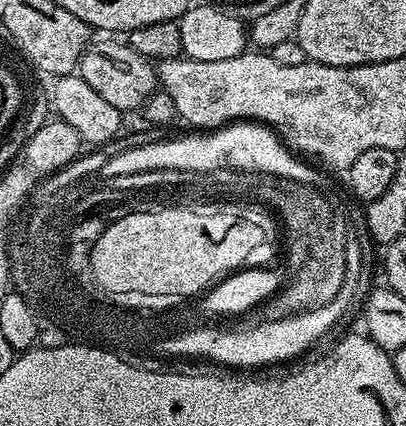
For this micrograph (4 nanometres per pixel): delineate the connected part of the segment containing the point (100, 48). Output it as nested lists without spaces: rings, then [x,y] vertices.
[[[105,37],[102,43],[90,42],[81,55],[79,74],[99,97],[103,97],[110,105],[115,105],[123,113],[136,112],[145,106],[149,96],[158,90],[157,72],[154,64],[135,49],[129,47],[128,42],[112,43],[112,38]]]

